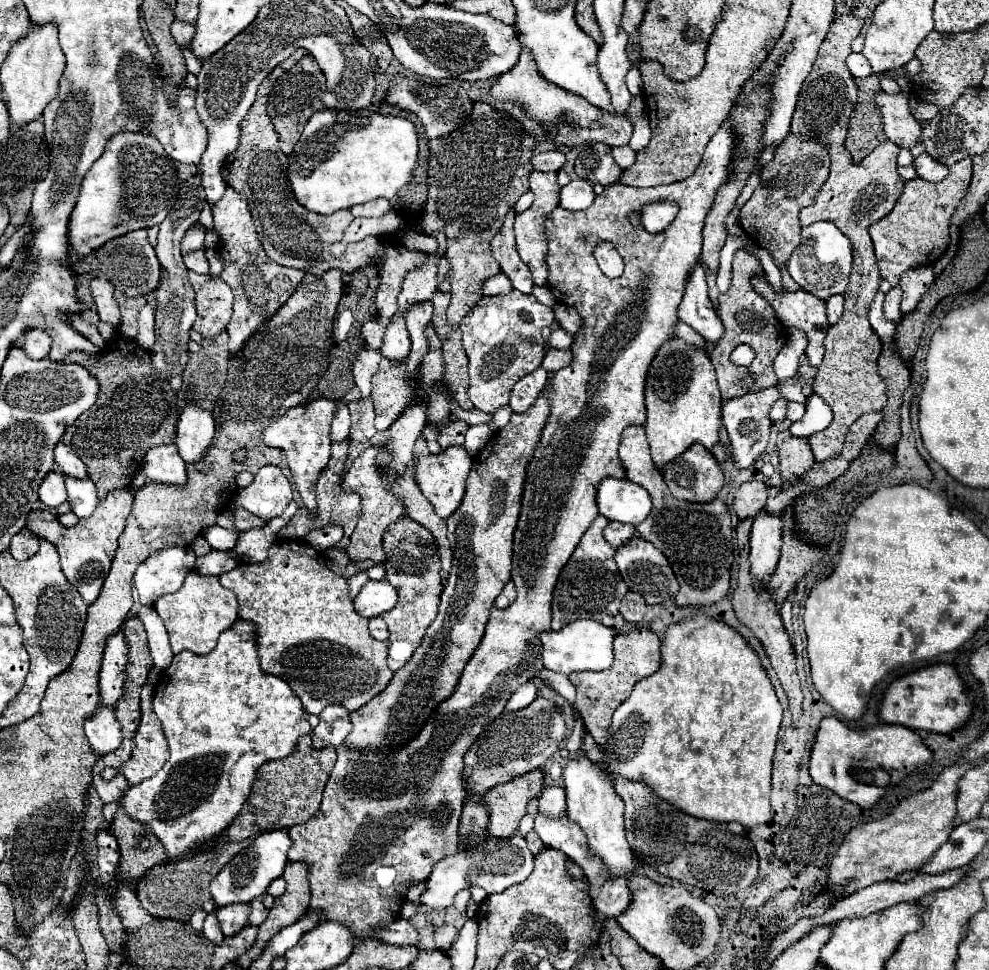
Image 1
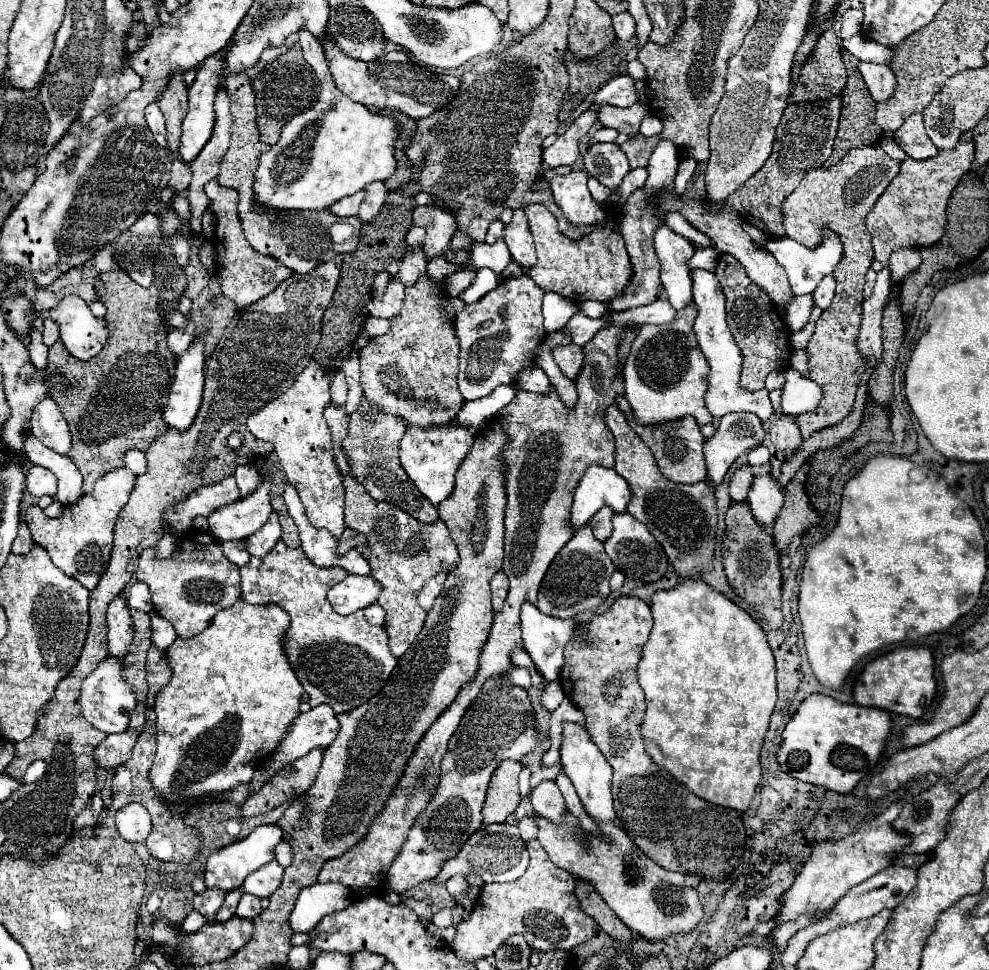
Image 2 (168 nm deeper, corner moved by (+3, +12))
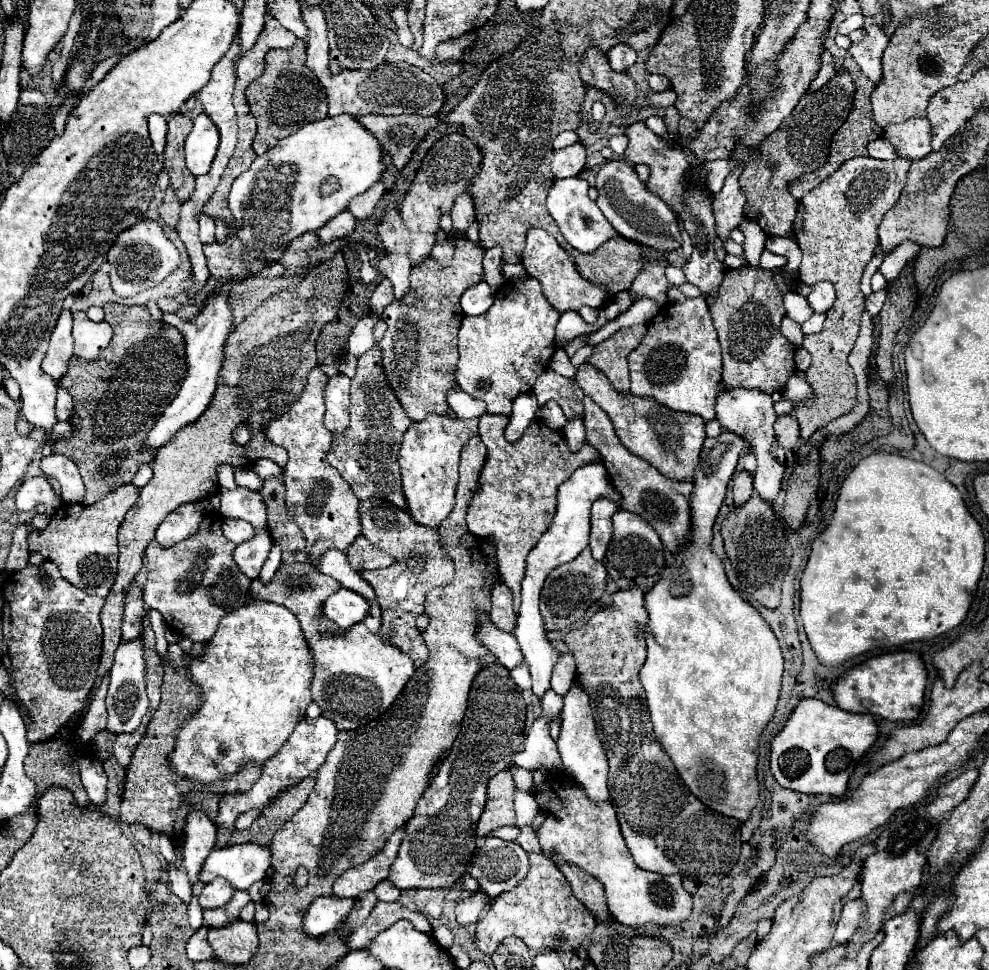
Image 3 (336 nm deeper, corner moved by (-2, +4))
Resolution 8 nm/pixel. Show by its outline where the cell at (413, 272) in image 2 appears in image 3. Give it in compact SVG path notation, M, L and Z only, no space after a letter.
M460 132L442 136L426 152L426 156L404 196L402 208L400 208L402 220L412 234L412 250L410 250L412 264L418 264L430 256L430 250L436 242L434 234L438 230L440 216L448 214L456 196L466 192L468 184L472 182L472 176L476 176L476 172L480 170L480 164L482 164L480 150L476 148L476 144L472 140L468 140L468 136L464 136Z

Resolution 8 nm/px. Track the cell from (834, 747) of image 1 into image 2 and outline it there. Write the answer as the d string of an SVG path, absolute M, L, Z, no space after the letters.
M811 694L783 730L777 762L783 772L801 782L847 794L867 776L869 762L875 766L881 760L891 728L891 716L879 708L841 704L829 696Z

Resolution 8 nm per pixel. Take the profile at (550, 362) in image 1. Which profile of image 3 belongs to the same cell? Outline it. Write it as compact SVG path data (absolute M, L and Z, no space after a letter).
M590 364L578 366L576 382L584 390L584 394L590 396L610 416L616 436L632 454L648 460L666 478L692 482L692 474L698 464L700 448L706 438L702 416L686 414L686 412L672 412L648 396L646 398L632 396L630 392L620 394L612 388L610 380L598 368Z

